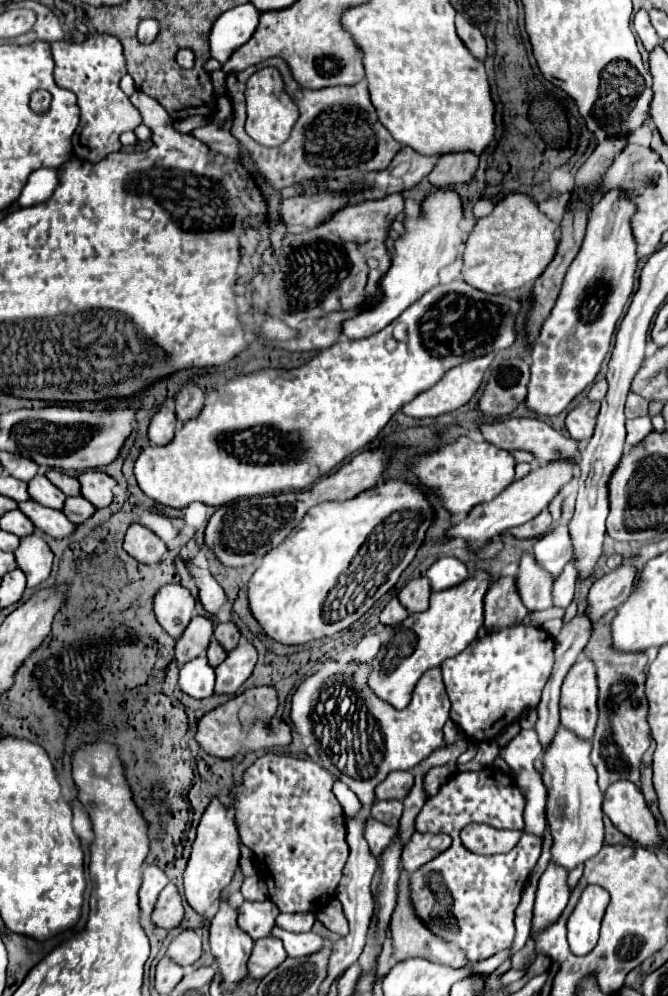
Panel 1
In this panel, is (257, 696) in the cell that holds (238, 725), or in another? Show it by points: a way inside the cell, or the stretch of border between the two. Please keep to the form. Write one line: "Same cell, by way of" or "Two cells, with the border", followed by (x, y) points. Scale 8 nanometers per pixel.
Same cell, by way of (239, 737), (256, 709)

